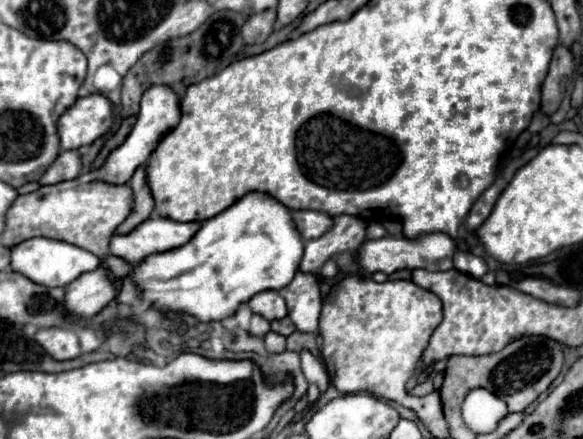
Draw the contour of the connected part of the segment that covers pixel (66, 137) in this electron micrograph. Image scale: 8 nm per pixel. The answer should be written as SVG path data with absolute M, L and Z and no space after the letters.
M104 95L80 97L56 123L62 149L78 149L94 143L112 127L112 103Z

